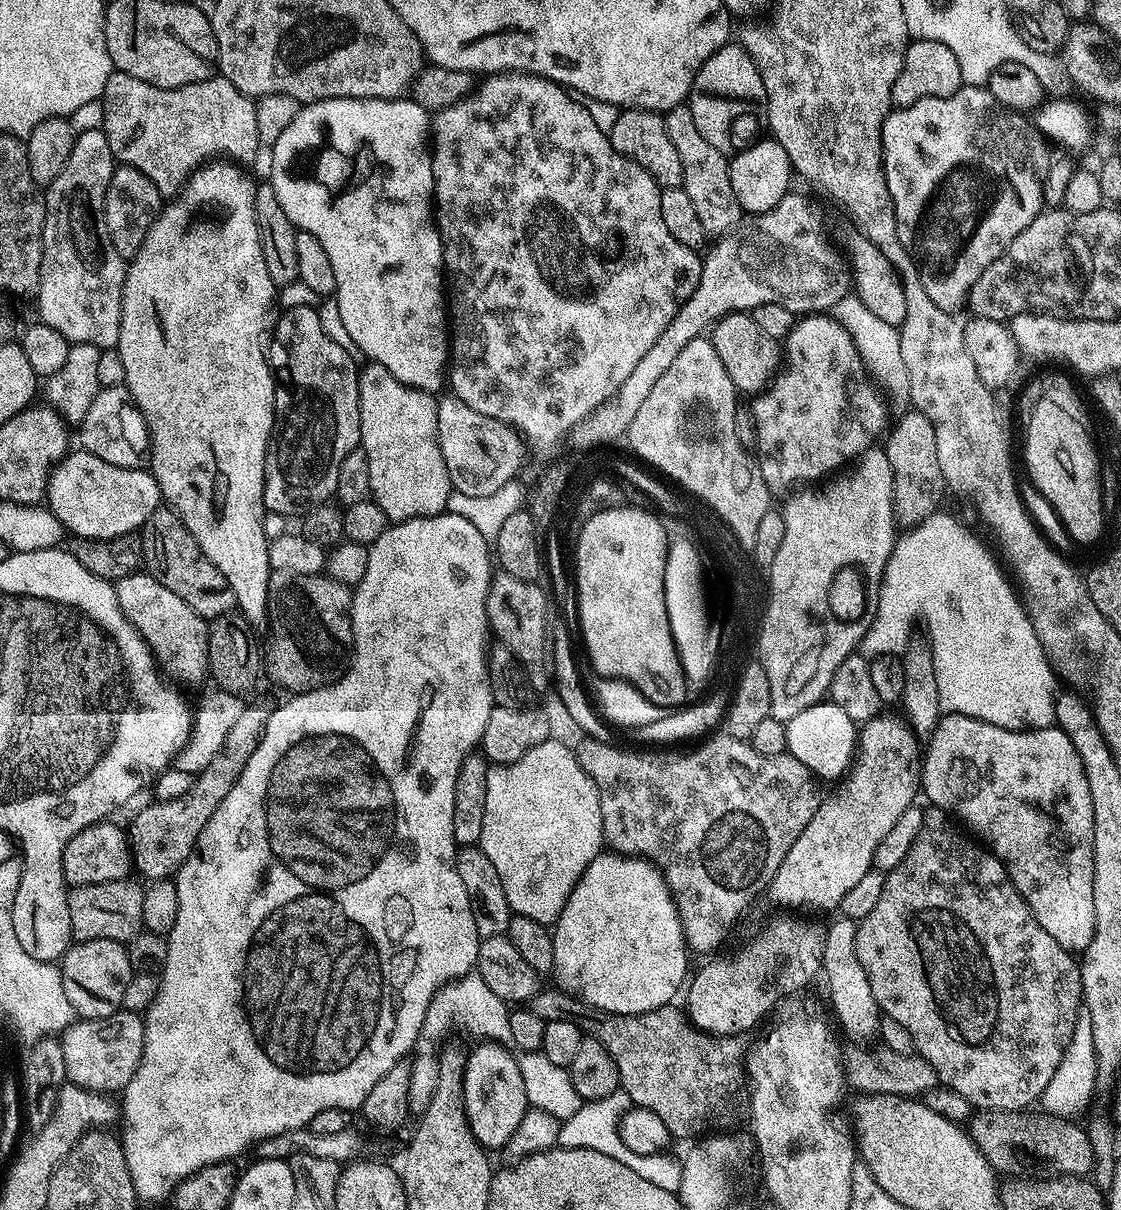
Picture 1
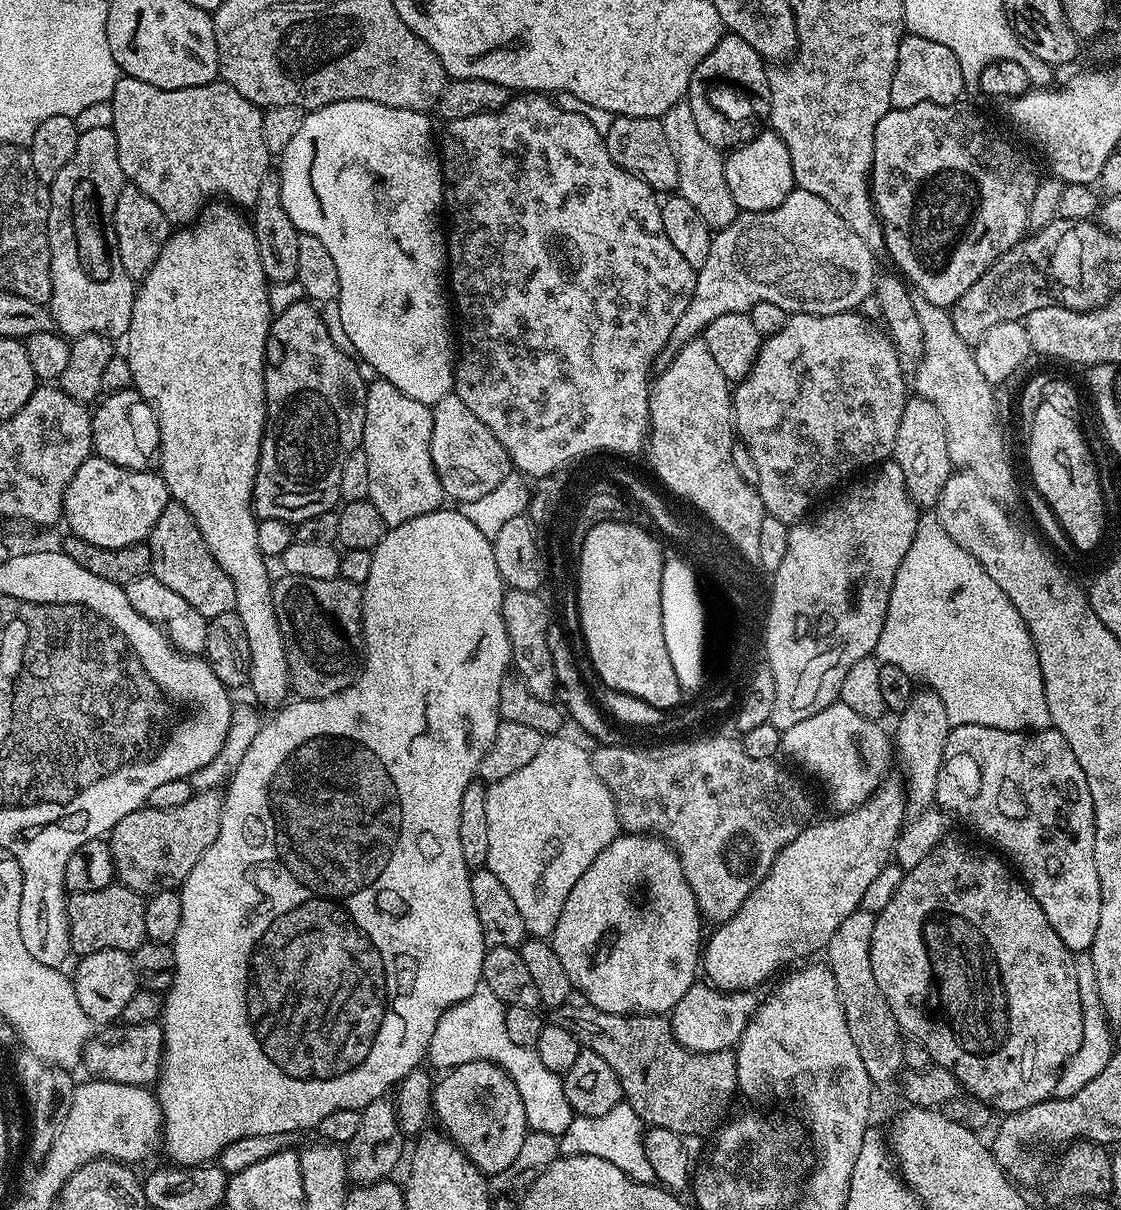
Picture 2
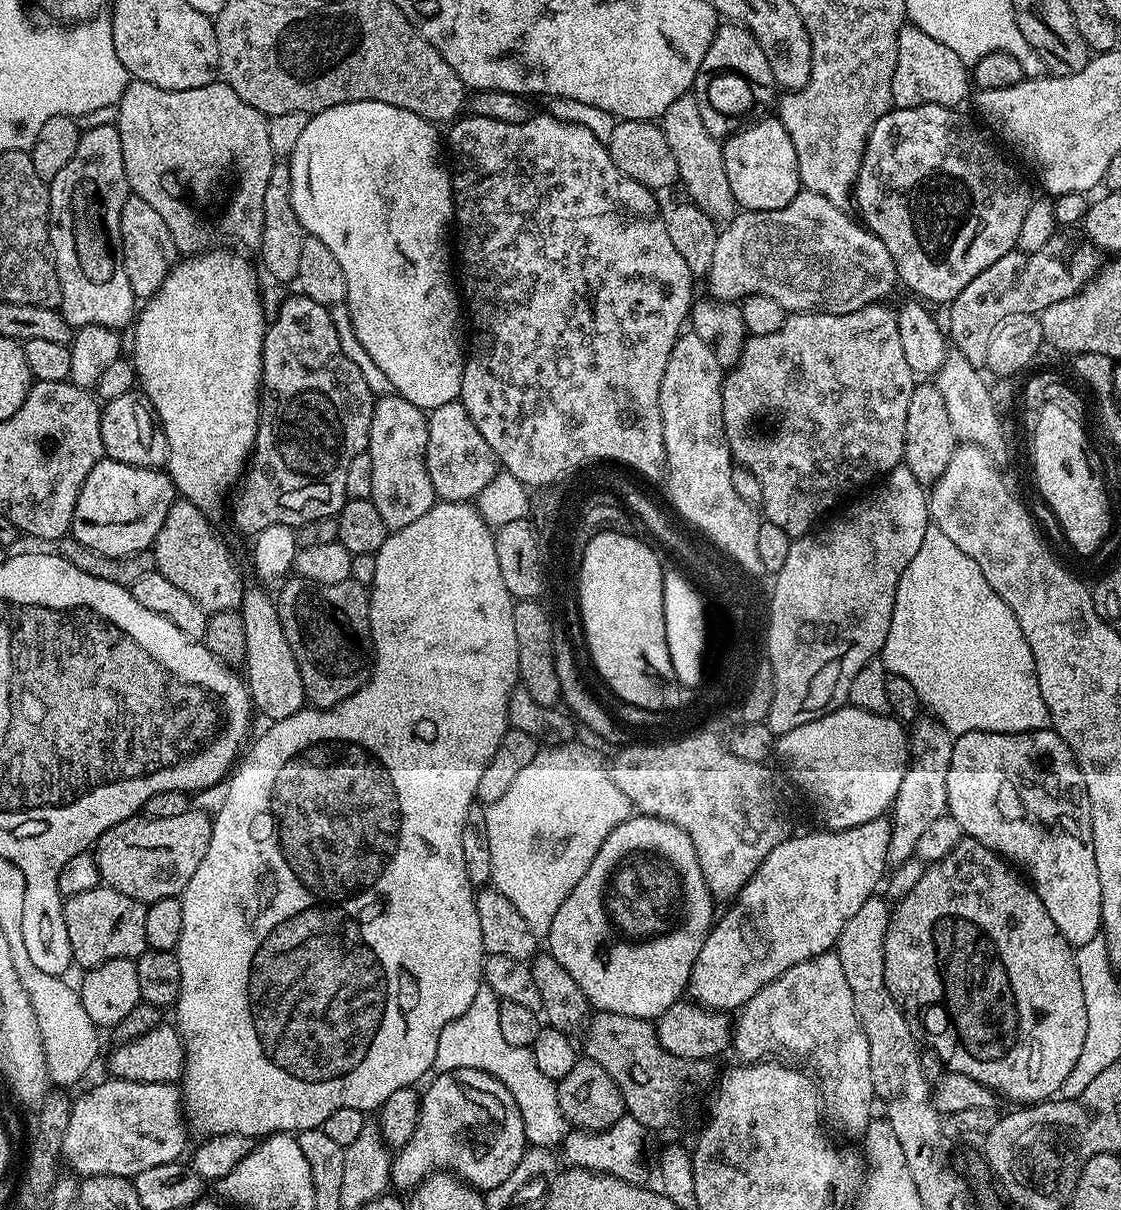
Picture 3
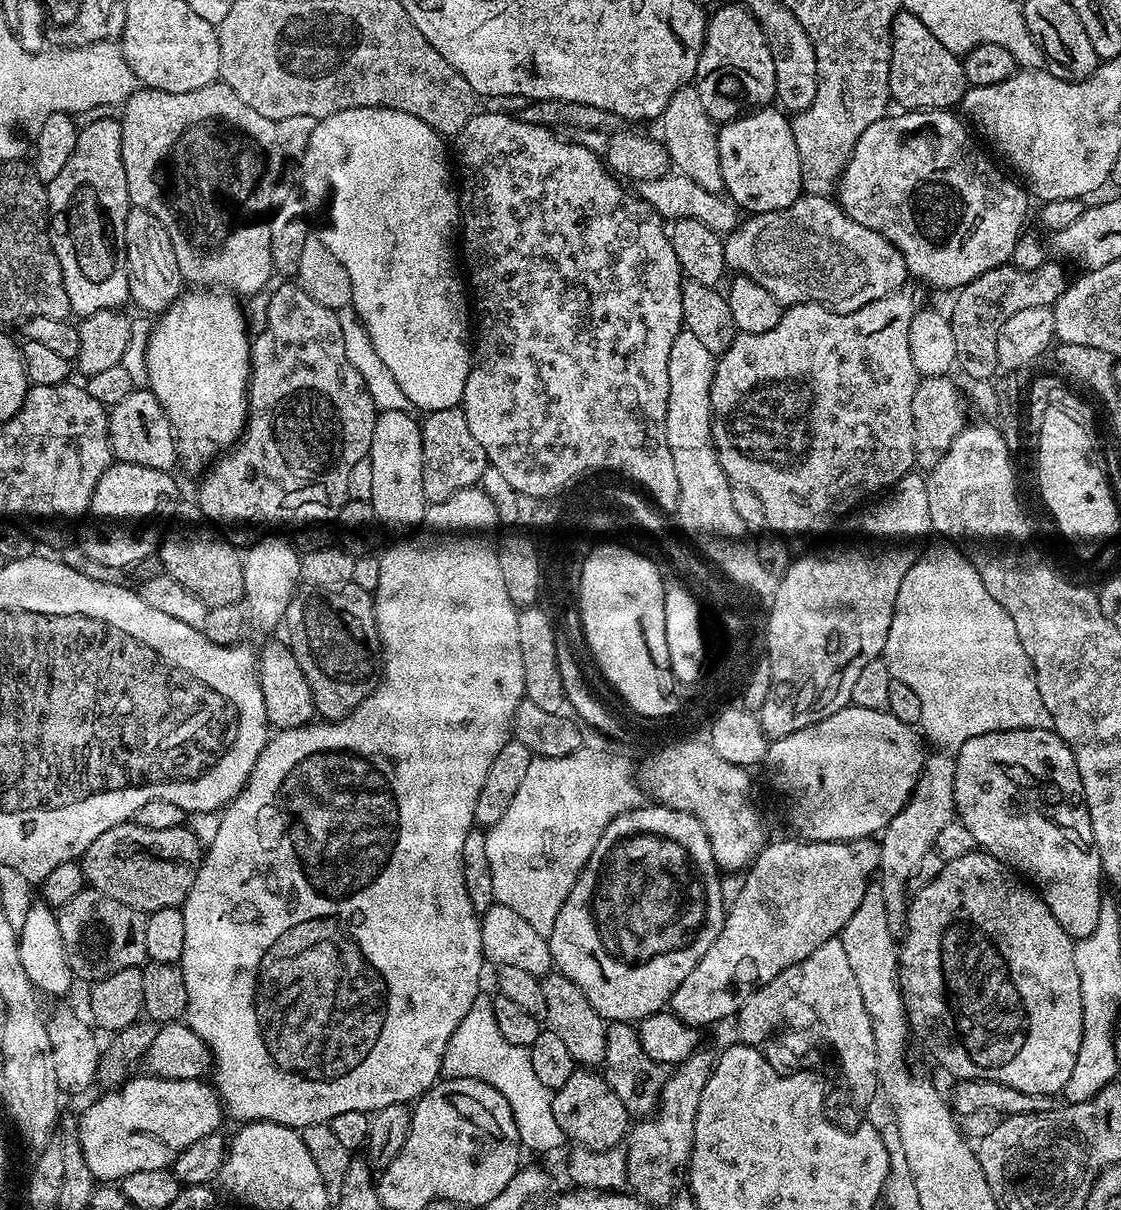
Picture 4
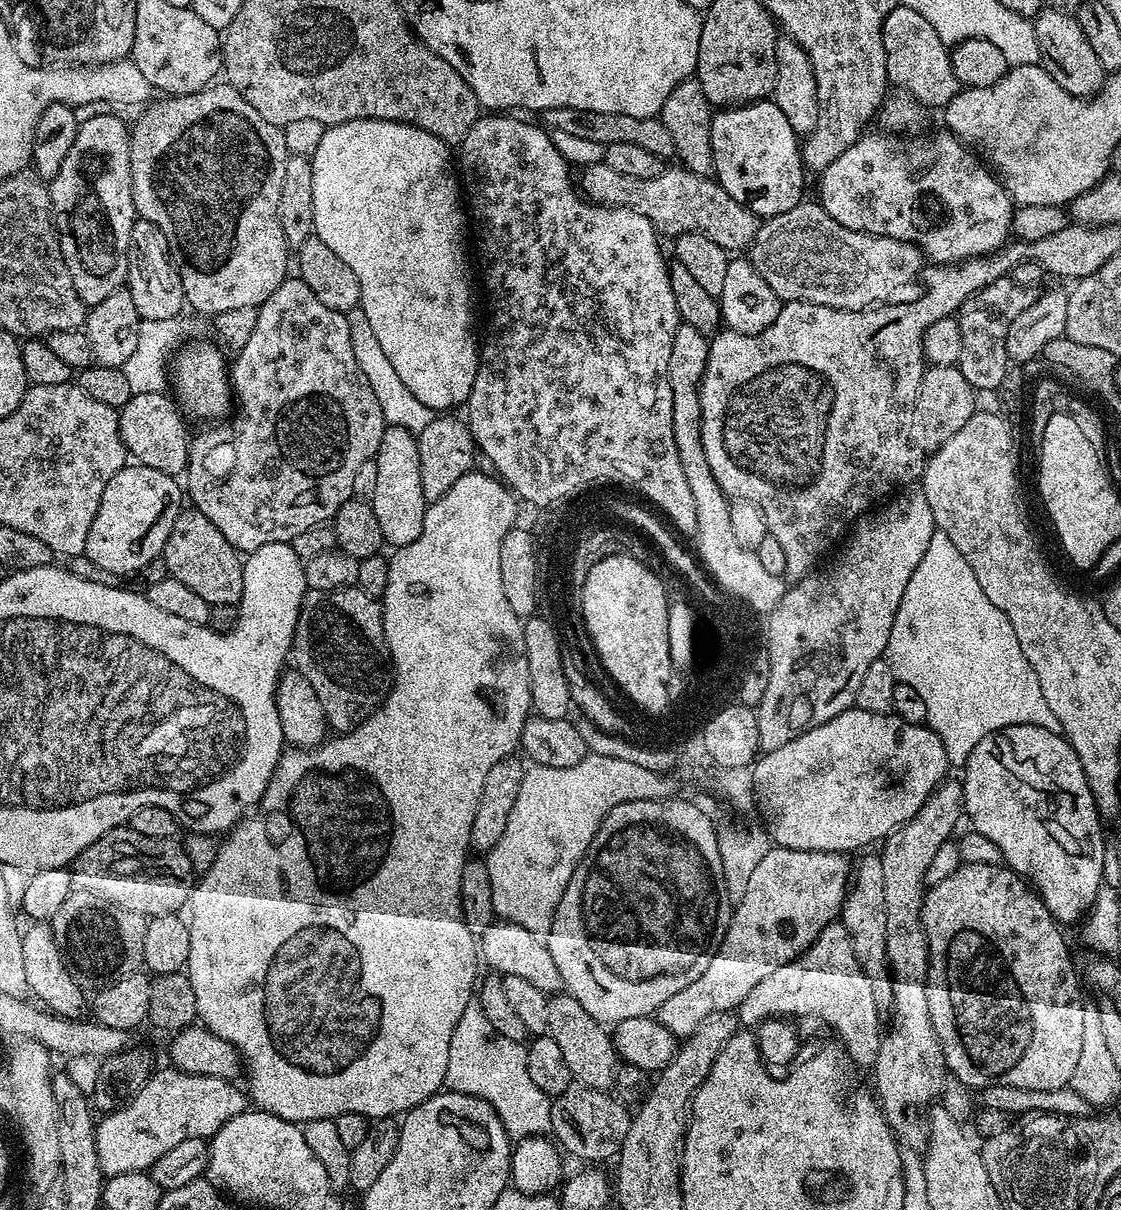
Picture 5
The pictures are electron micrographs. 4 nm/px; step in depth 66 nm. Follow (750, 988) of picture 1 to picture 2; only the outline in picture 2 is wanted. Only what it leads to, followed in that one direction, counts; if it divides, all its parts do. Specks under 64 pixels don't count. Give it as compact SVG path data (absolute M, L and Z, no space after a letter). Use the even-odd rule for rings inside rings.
M697 982L678 998L670 1013L674 1038L691 1052L727 1052L735 1049L750 1018L756 1012L758 996L755 991L724 992L707 982Z

